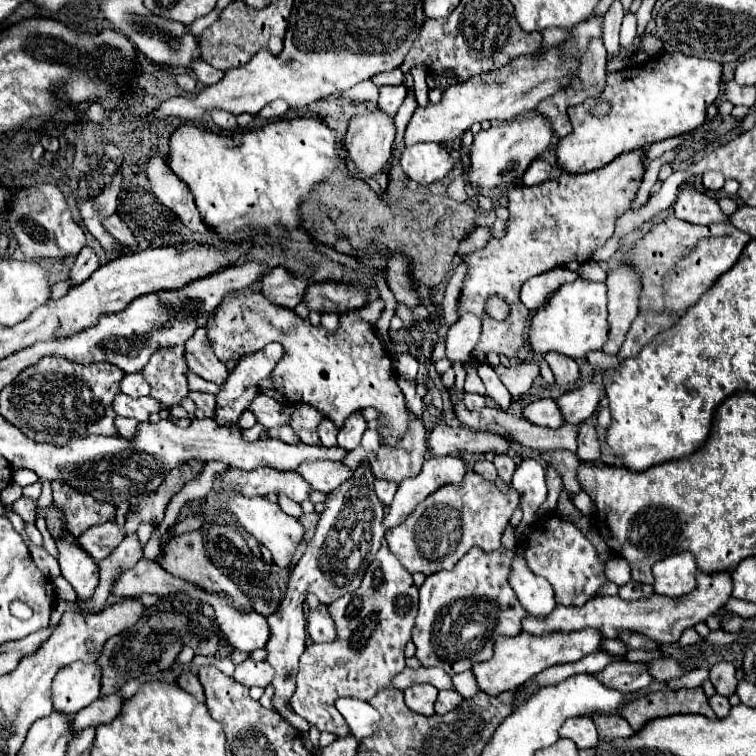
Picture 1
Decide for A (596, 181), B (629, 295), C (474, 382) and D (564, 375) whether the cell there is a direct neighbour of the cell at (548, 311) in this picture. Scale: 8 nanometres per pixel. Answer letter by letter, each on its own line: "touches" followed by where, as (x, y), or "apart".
A: touches (528, 330)
B: touches (608, 315)
C: apart
D: touches (561, 353)

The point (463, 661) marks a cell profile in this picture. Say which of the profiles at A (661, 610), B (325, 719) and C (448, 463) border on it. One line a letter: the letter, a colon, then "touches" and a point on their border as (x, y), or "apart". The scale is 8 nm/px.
A: touches (520, 622)
B: touches (416, 615)
C: apart

